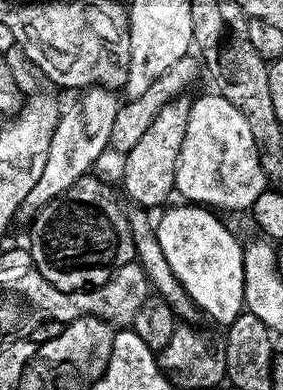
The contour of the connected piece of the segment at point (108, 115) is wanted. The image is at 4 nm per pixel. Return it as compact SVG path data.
M90 88L80 95L81 98L74 106L69 106L60 111L57 127L53 133L53 139L47 152L47 164L43 164L43 173L39 176L39 181L35 183L35 188L27 192L27 200L23 200L20 208L22 215L36 215L38 210L55 196L67 192L75 180L86 177L89 170L101 158L104 150L110 149L111 124L115 124L115 116L119 105L118 95L112 90L104 88Z

